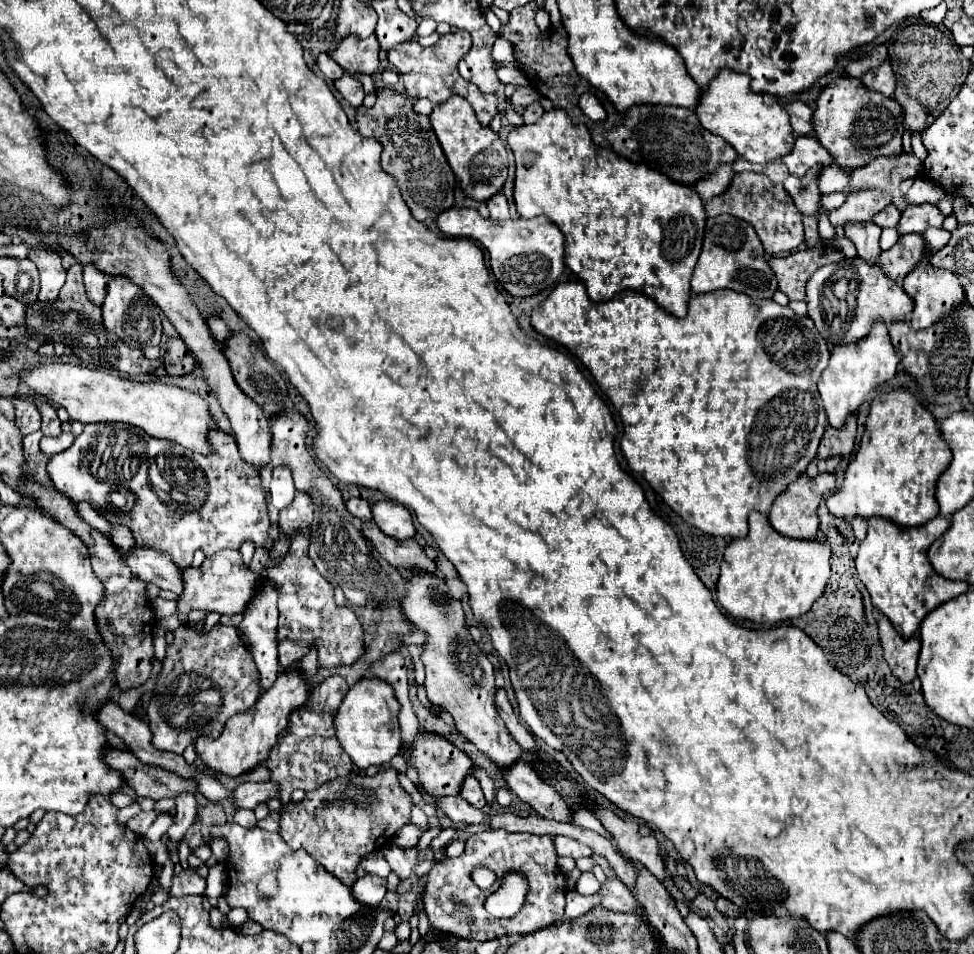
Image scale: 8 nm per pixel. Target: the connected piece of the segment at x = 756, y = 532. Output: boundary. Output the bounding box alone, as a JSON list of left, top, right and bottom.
[717,513,831,625]

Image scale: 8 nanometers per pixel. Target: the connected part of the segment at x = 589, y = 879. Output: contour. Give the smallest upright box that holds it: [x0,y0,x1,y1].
[577,873,601,895]

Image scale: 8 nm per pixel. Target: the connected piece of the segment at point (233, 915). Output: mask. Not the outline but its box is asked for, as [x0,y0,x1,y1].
[227,909,247,927]

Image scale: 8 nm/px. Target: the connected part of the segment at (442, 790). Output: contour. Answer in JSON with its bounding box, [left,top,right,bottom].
[407,733,473,799]

